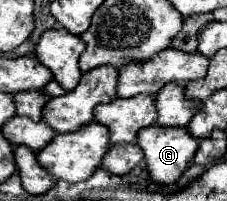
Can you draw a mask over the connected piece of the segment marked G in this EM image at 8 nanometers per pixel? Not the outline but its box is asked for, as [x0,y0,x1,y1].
[137,125,199,185]

